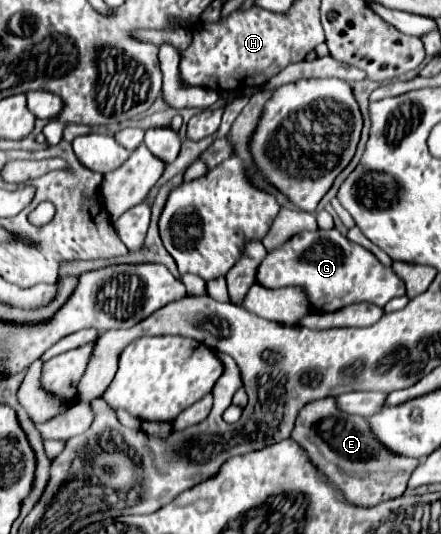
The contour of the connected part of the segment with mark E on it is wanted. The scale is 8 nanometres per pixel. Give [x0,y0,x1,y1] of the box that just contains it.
[291,397,421,505]

